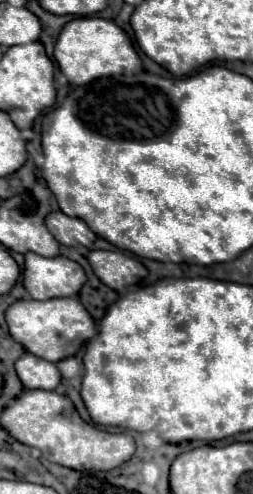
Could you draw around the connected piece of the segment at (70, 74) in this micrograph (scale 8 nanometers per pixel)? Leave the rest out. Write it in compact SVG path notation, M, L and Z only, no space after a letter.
M77 17L69 21L59 33L53 57L73 85L85 85L99 77L113 77L115 73L139 73L143 69L129 35L115 21L103 17Z

